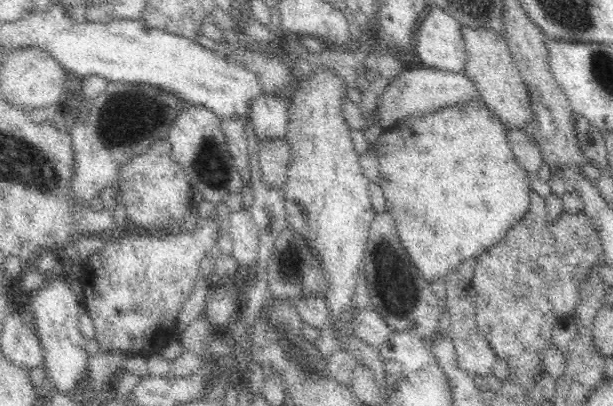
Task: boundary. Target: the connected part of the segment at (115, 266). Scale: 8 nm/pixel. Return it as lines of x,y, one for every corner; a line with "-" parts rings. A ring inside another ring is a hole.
198,217
198,221
194,225
186,225
183,229
180,229
179,232
175,232
175,234
157,236
157,234
151,232
151,234
147,234
147,236
127,236
119,240
117,244
111,244
111,246
109,245
107,248
95,252
88,260
88,264
82,266
82,274
79,281
84,288
82,305
86,308
94,321
94,338
101,344
102,348
100,350
121,349
123,354
129,353
132,356
143,358
159,354
160,350
176,335
177,327
179,326
177,324
177,313
181,310
183,304
187,302
193,289
195,289
199,277
201,277
201,272
199,271
201,270
201,260
213,255
211,252
215,250
215,246
217,246
220,240
219,232
221,232
221,225
217,223
215,217

